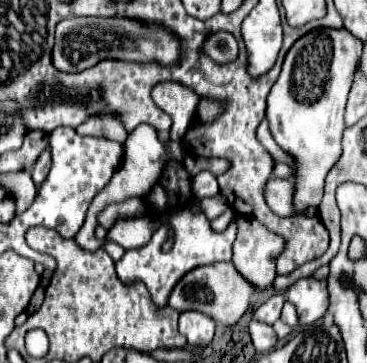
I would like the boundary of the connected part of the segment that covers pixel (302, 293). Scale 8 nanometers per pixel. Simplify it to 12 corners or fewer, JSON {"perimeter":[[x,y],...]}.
{"perimeter":[[303,277],[287,291],[299,323],[313,325],[329,307],[327,279]]}

